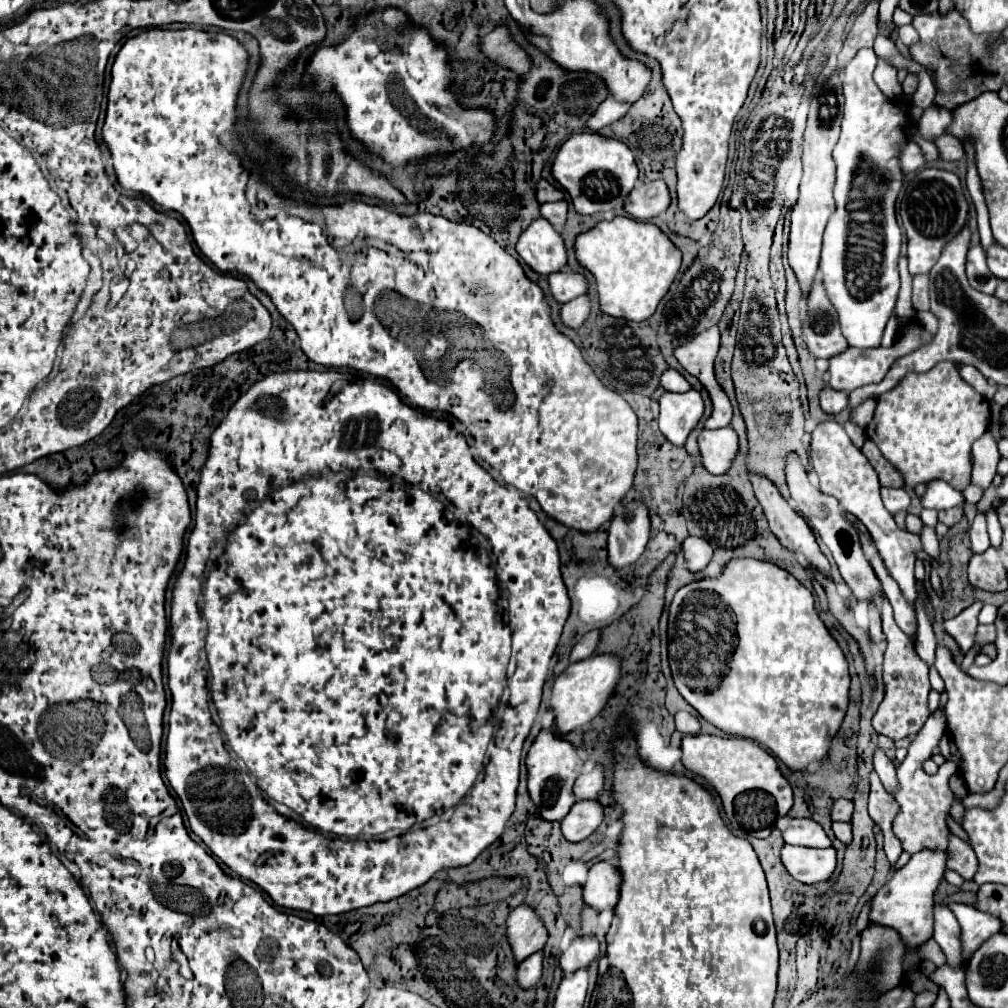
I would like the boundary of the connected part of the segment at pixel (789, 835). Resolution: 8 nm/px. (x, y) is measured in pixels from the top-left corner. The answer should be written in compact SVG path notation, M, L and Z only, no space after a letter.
M790 819L790 825L782 831L782 837L788 845L802 845L802 847L830 847L832 841L824 831L820 831L820 825L812 819Z

